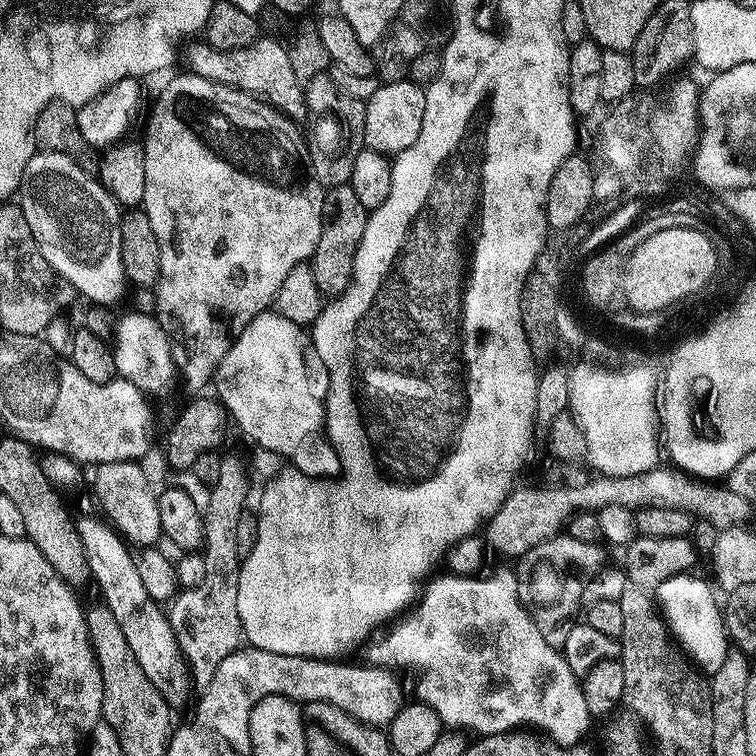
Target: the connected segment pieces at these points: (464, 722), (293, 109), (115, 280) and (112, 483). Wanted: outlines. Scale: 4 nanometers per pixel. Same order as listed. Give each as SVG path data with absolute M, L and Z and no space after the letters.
M509 565L508 567L500 566L490 576L482 577L475 575L457 576L449 572L442 572L442 575L436 578L431 577L425 583L418 603L396 622L398 624L391 630L390 634L376 644L369 643L367 645L367 648L369 648L366 652L367 660L365 661L373 667L383 667L387 670L410 668L418 671L416 694L422 703L432 708L442 721L448 723L445 725L455 726L464 730L467 730L466 728L468 727L476 727L479 728L479 733L487 736L492 736L496 732L512 732L534 726L540 728L548 736L546 738L557 747L570 748L570 746L578 743L583 738L590 728L590 723L592 723L589 706L586 705L583 685L579 677L576 677L573 671L570 670L563 653L546 642L532 616L522 606L521 600L518 598L518 582L515 569Z
M261 38L250 46L234 52L223 52L217 48L211 48L206 42L200 42L189 52L188 64L192 67L189 68L191 75L242 90L255 100L260 100L276 109L281 116L287 116L293 122L307 121L305 85L298 82L294 69L290 67L288 48L280 45L276 40Z
M38 150L26 162L18 189L18 206L30 222L30 234L54 269L93 305L112 306L124 296L121 205L93 173L66 154Z
M119 460L109 464L95 465L96 477L92 480L92 488L100 499L103 515L109 524L124 537L129 545L140 550L148 550L161 543L160 501L157 493L152 493L148 485L148 476L140 469L139 463L130 460Z

